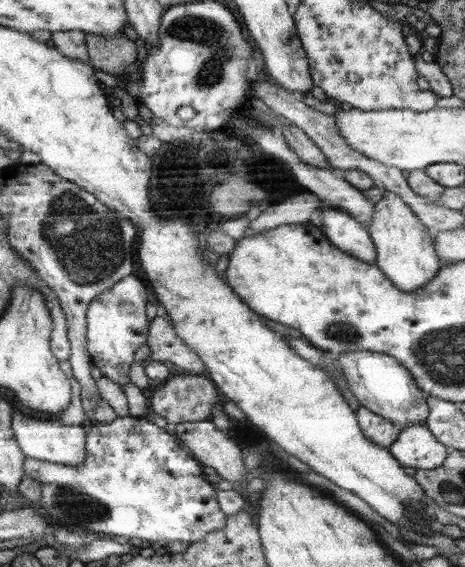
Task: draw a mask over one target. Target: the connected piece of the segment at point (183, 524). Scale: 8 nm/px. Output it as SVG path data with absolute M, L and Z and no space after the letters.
M128 415L126 417L116 417L114 421L110 423L96 423L90 424L87 432L87 460L84 464L70 466L60 465L60 463L46 462L37 458L26 456L24 461L24 475L30 474L38 484L40 484L41 497L39 500L39 508L44 511L45 516L50 519L51 525L68 526L68 530L90 530L94 534L105 536L110 538L111 536L126 536L126 538L141 538L141 540L149 540L156 547L166 547L166 544L171 541L184 542L198 542L204 540L204 537L208 536L208 533L212 531L218 531L224 528L227 524L226 514L220 510L218 502L216 502L216 496L214 496L214 486L210 482L206 482L202 476L202 466L196 468L196 460L186 454L182 448L180 448L180 442L178 437L168 434L166 429L158 428L154 426L152 421L142 417L132 417Z

